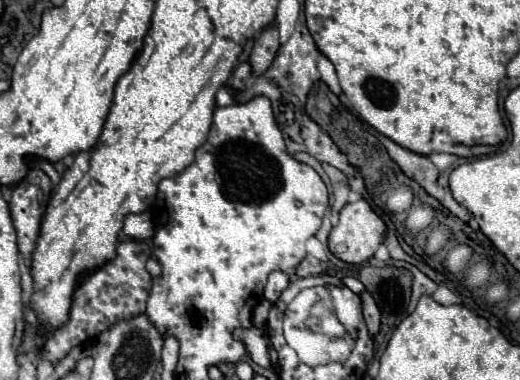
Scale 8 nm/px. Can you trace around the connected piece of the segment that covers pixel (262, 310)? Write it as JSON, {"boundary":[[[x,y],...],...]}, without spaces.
{"boundary":[[[260,300],[260,304],[252,310],[252,324],[256,328],[264,328],[266,326],[266,318],[268,318],[268,310],[270,310],[270,302],[268,300]]]}

